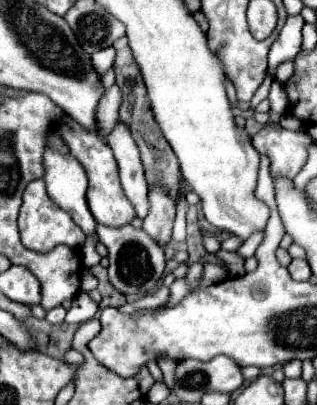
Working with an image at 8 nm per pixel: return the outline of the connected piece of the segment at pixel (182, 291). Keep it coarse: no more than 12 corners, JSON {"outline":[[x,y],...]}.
{"outline":[[184,279],[170,285],[170,297],[162,307],[176,305],[188,295]]}

